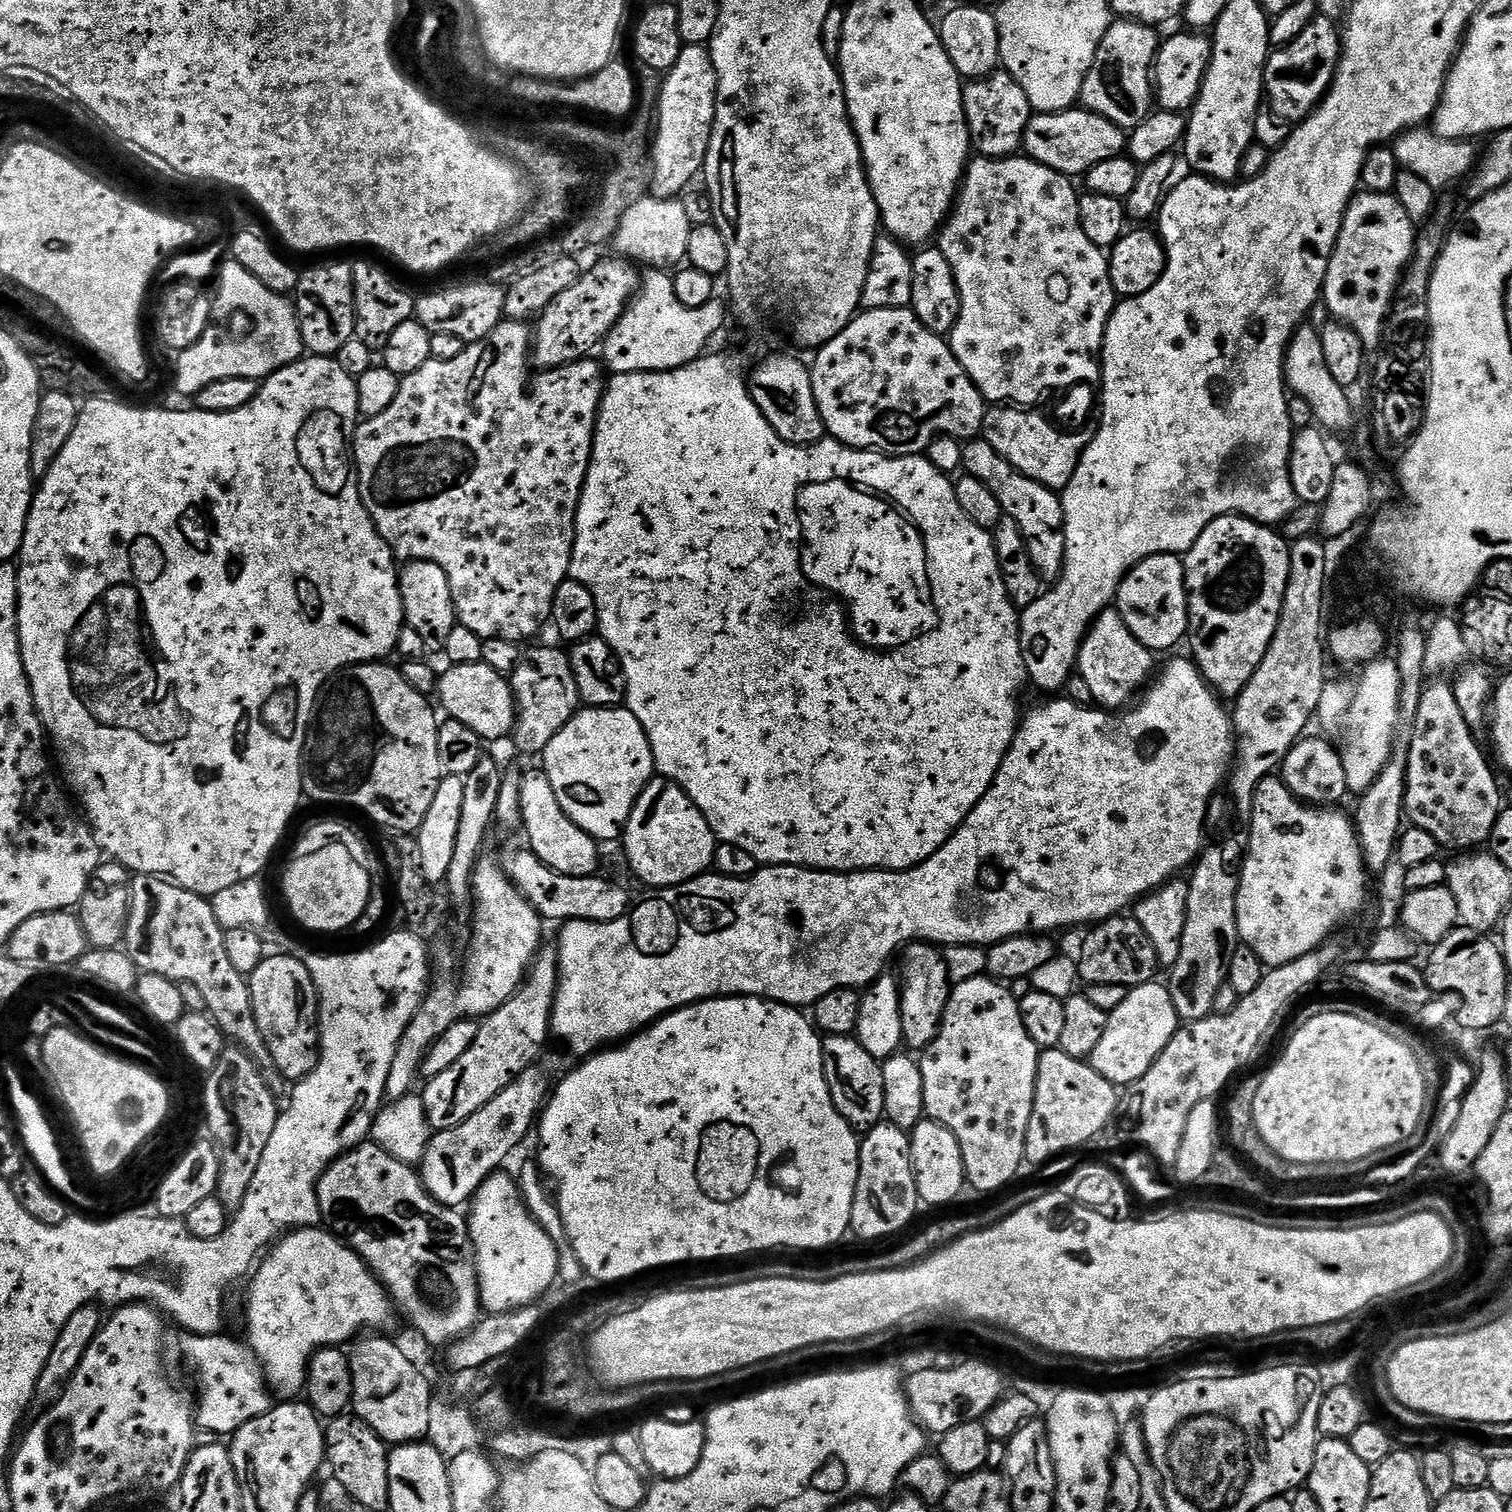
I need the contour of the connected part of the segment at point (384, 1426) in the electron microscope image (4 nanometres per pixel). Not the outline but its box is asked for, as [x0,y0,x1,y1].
[351,1334,434,1446]

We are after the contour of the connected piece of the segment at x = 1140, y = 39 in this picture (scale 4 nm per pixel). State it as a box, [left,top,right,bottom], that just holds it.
[1079,18,1160,130]

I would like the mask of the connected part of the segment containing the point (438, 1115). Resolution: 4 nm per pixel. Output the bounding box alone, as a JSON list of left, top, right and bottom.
[422,946,560,1129]

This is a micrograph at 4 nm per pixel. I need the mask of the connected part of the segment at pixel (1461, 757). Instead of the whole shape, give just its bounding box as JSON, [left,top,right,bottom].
[1404,678,1502,850]

